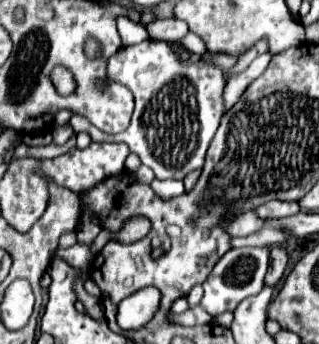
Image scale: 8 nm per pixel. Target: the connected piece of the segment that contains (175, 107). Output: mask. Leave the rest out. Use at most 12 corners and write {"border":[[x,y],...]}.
{"border":[[160,40],[122,46],[106,76],[134,94],[124,142],[156,178],[204,166],[226,70]]}

